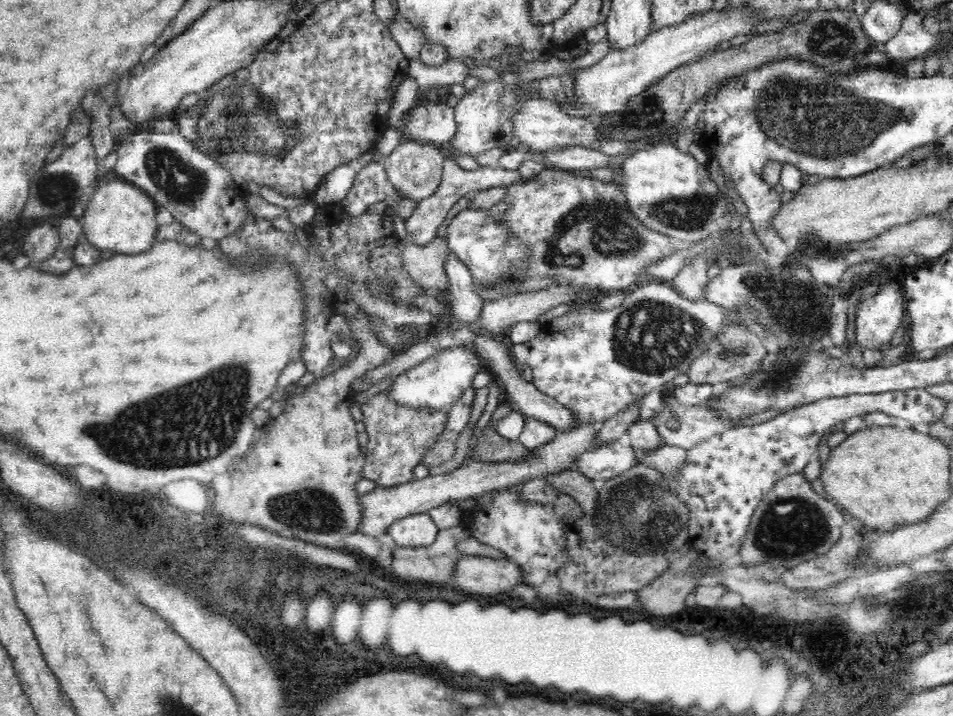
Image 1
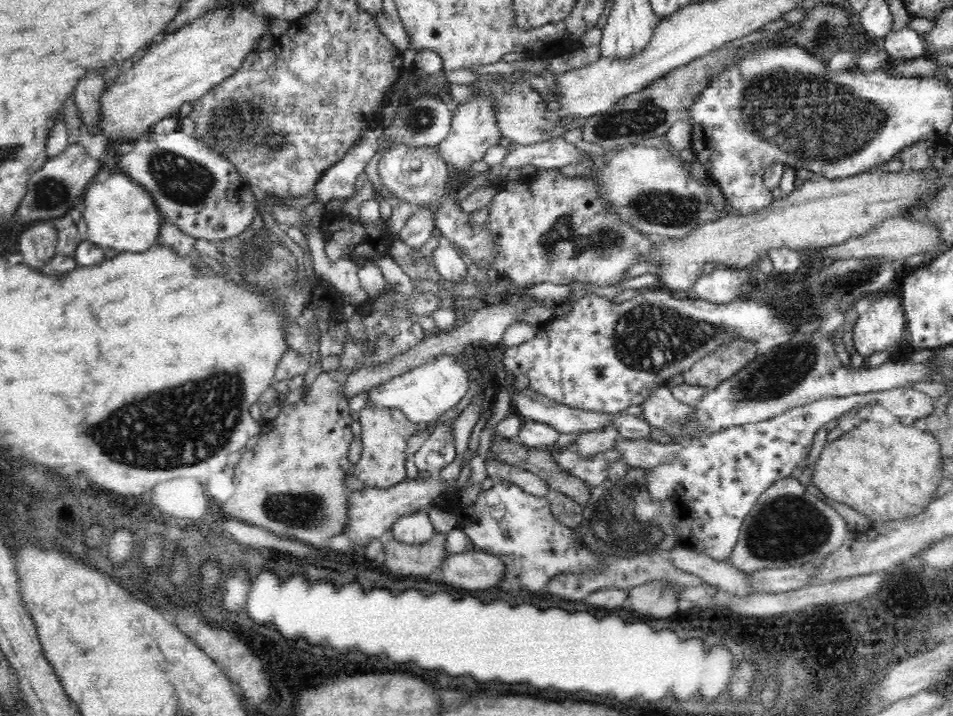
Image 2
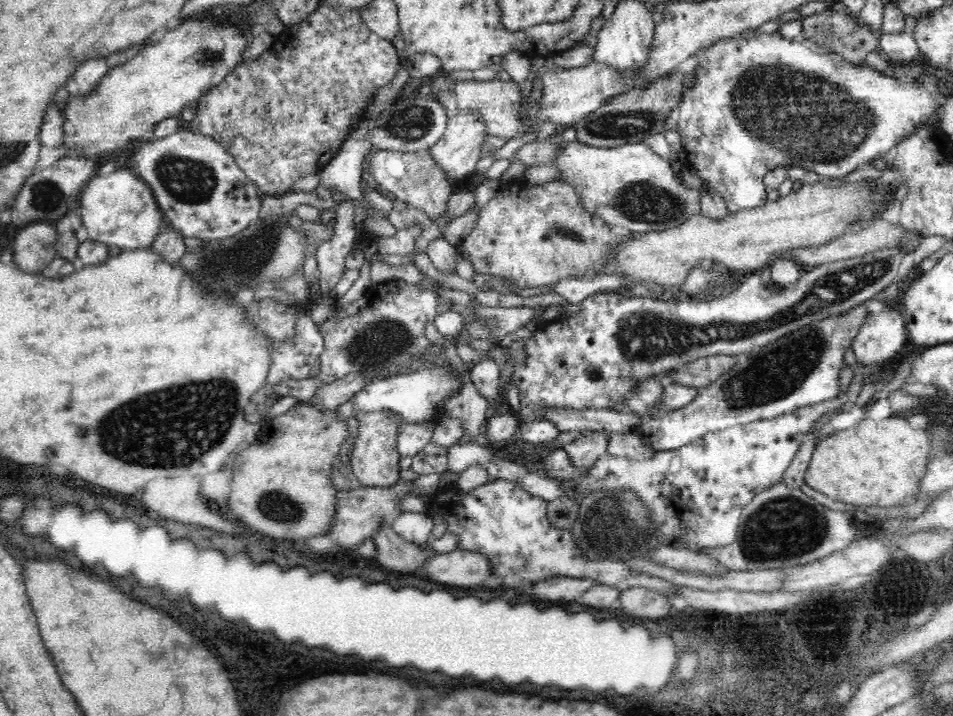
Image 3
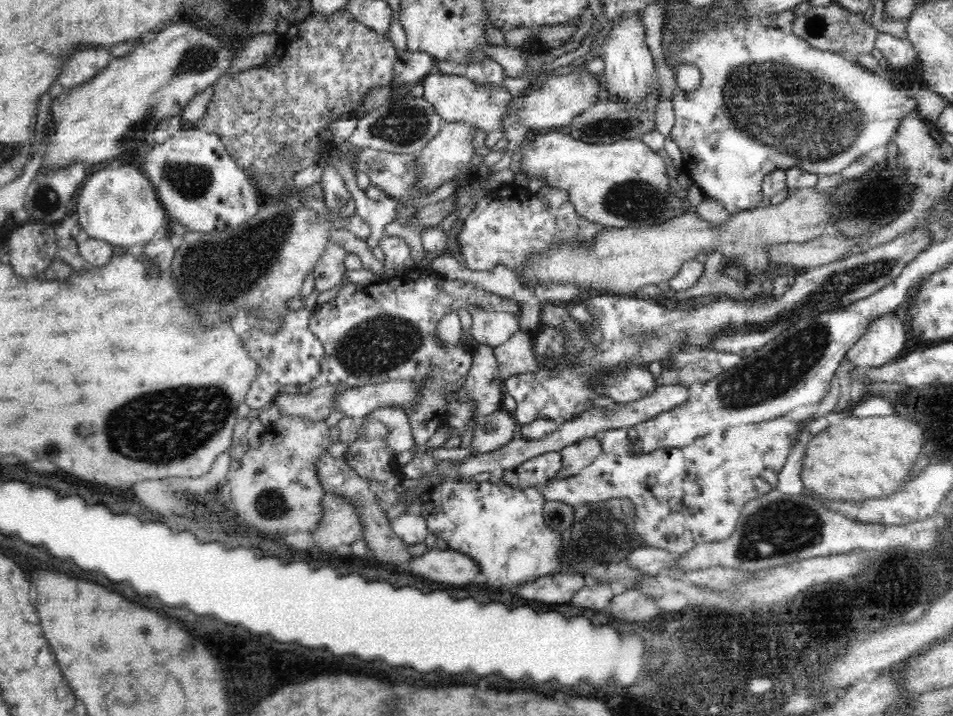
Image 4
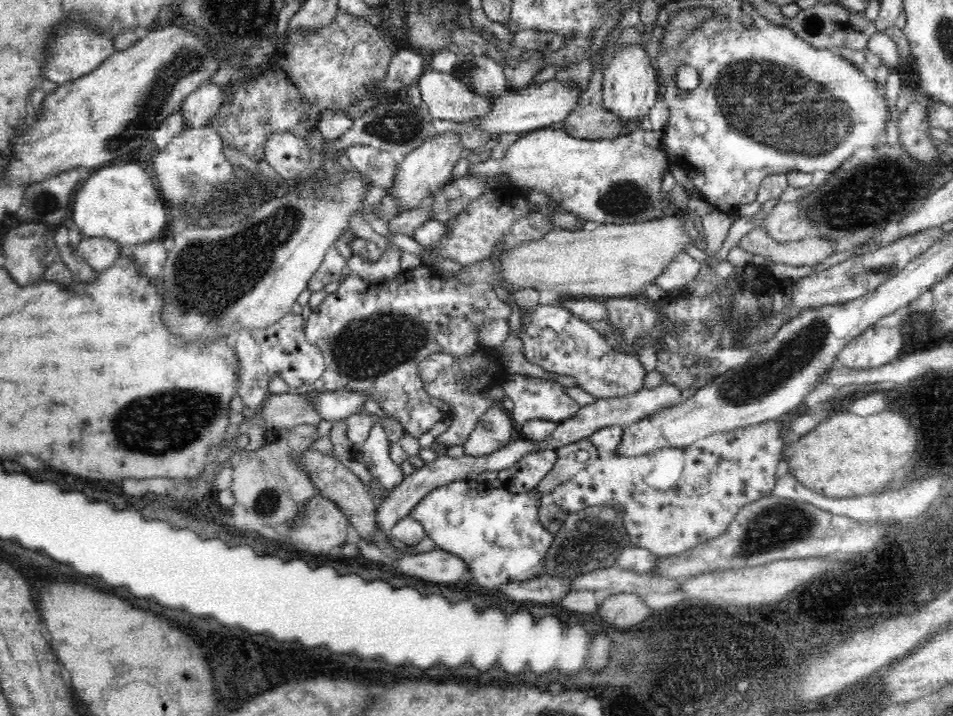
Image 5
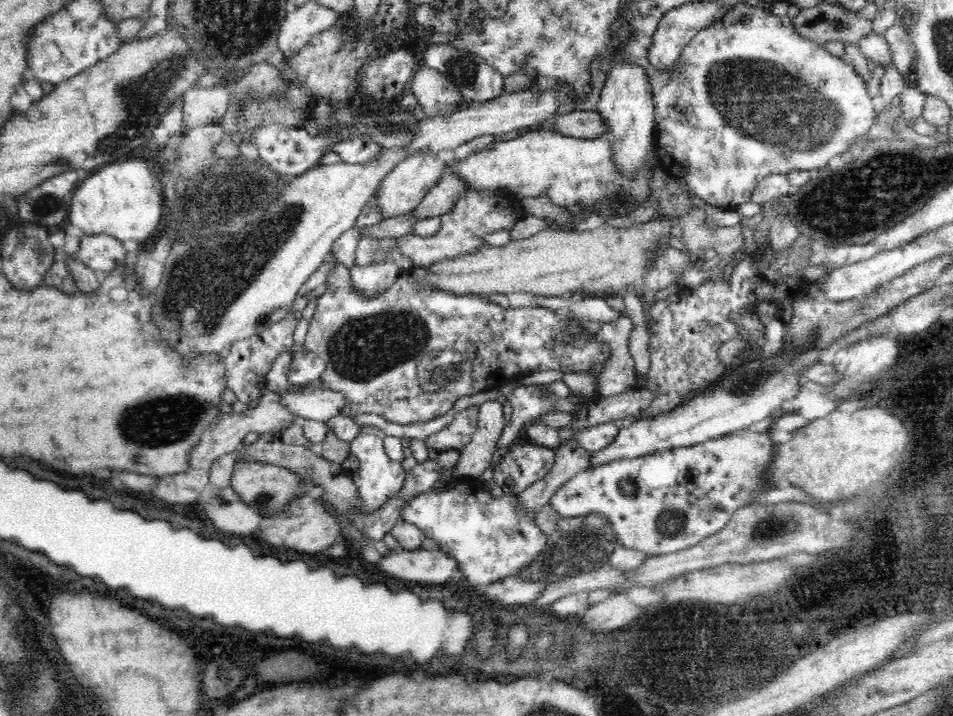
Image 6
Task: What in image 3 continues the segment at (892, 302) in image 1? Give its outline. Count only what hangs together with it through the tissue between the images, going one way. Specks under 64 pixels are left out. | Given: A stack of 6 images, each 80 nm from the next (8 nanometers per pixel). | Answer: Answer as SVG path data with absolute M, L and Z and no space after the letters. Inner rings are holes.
M892 306L880 314L867 316L851 344L856 361L863 365L880 364L900 352L906 344L906 325L902 312Z

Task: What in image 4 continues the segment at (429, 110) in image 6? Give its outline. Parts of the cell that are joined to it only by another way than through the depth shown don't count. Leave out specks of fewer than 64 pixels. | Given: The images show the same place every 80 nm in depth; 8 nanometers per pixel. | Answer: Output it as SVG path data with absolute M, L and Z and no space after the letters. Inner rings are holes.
M436 68L430 70L421 83L423 98L434 107L444 123L462 121L482 128L486 133L502 130L502 114L508 110L508 102L513 98L505 87L476 85L466 77L442 74Z

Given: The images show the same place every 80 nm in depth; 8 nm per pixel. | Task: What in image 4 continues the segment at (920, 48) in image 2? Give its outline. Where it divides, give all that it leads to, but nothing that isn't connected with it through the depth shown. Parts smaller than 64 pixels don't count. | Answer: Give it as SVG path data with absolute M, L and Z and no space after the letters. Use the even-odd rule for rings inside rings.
M881 30L874 40L874 48L877 48L886 59L889 67L908 66L917 61L916 51L912 43L906 39L898 39L894 34Z

